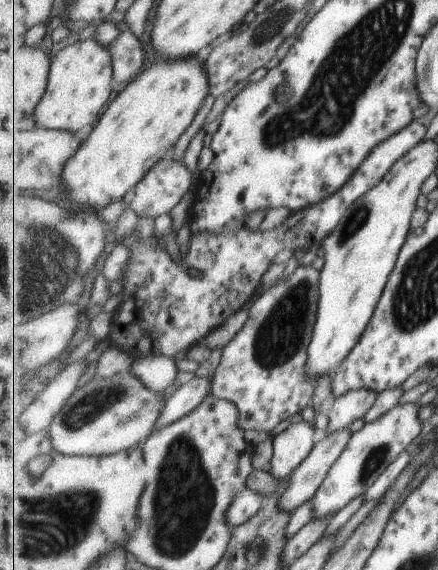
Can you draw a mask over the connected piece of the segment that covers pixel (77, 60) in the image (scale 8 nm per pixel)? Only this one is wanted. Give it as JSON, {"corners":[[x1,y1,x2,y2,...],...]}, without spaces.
{"corners":[[94,37,78,40,60,50,53,58,51,84,35,113,37,125,76,133,94,125,105,113,114,93,113,63,111,49]]}

